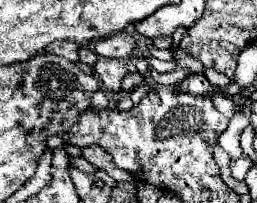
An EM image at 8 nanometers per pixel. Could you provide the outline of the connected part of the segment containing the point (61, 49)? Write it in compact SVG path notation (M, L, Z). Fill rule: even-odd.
M54 42L44 52L56 54L56 56L62 56L62 58L68 58L70 62L76 62L78 60L78 44L74 44L74 42Z

